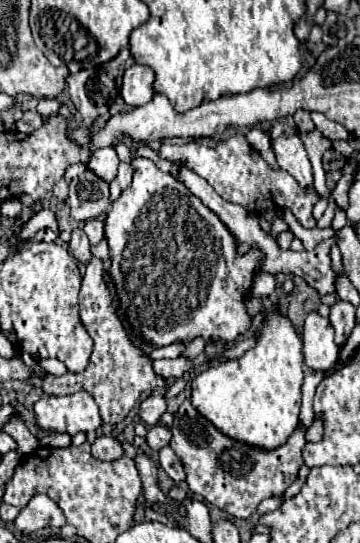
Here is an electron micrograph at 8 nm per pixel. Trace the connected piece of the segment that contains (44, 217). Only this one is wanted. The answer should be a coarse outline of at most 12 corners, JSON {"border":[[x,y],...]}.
{"border":[[43,207],[23,225],[19,241],[45,227],[57,231],[53,211]]}

